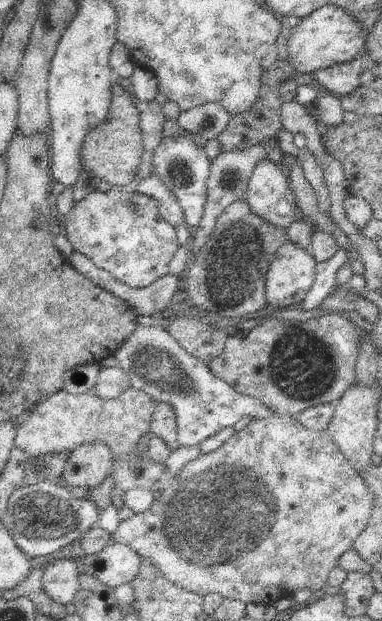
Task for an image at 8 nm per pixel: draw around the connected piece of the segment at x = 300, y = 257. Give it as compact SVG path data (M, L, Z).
M285 243L274 254L267 273L266 302L271 309L298 307L311 292L316 260L306 249Z

